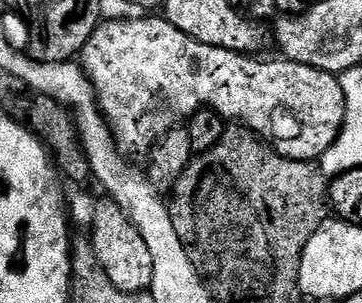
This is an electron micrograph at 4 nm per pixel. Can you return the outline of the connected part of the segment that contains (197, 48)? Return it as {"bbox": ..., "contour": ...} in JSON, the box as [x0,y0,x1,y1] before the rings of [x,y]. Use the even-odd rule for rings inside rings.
{"bbox":[82,16,346,162],"contour":[[[163,16],[101,21],[82,51],[84,73],[96,89],[108,124],[112,127],[112,137],[121,151],[128,152],[131,146],[144,152],[151,151],[156,139],[169,134],[193,114],[207,108],[217,110],[225,120],[235,120],[239,125],[247,126],[282,156],[316,162],[342,132],[346,96],[342,92],[339,77],[297,62],[260,60],[256,56],[202,44],[186,36],[186,32],[174,28],[174,24],[170,24]]]}

